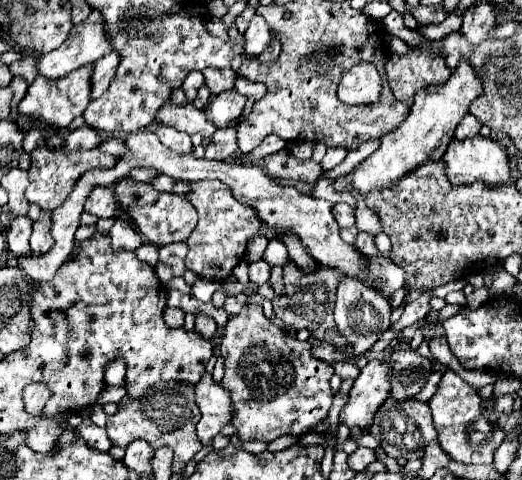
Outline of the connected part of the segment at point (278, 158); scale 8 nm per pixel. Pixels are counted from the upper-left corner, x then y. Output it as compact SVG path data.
M280 150L266 156L266 170L276 180L298 180L304 184L316 184L324 170L320 164L310 160L298 160L290 150Z

